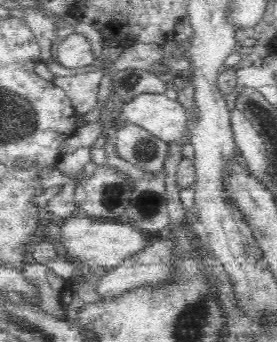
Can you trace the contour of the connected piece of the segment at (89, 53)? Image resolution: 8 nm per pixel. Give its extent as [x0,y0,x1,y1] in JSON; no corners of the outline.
[56,34,100,68]

